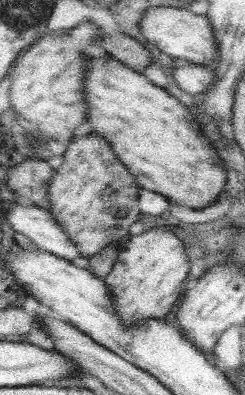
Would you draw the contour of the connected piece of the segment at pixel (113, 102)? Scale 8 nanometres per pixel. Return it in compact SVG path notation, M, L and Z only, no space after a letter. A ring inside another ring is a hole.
M101 33L96 44L99 45L110 58L90 58L86 60L87 72L85 72L84 75L82 94L84 94L83 102L86 108L86 120L91 124L91 133L98 134L103 140L106 140L107 146L111 147L115 158L127 169L127 172L131 173L131 176L133 176L140 188L151 190L152 193L161 194L161 196L165 196L177 206L203 209L209 206L209 204L213 204L215 197L217 197L221 191L227 189L224 166L215 154L214 145L209 139L202 136L200 121L192 114L190 109L187 109L181 101L171 96L165 88L153 85L151 81L147 81L143 75L139 74L139 72L143 71L151 64L151 61L154 60L153 55L142 44L139 44L136 40L133 40L133 38L123 33Z

